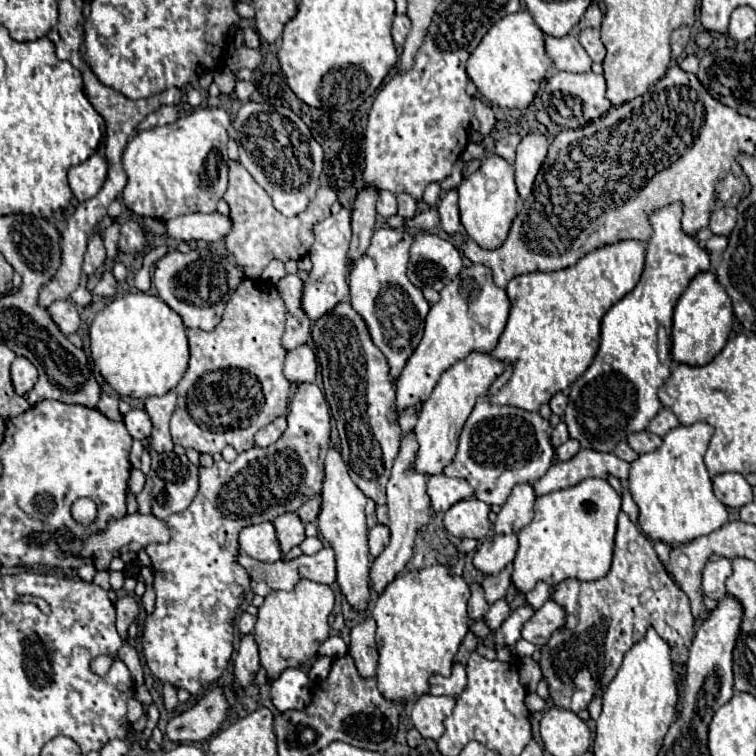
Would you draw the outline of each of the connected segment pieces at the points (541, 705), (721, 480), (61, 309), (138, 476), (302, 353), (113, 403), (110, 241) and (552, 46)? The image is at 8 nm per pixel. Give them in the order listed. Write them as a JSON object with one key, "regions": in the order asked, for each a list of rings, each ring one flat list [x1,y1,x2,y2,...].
{"regions":[[[528,693,526,695,526,707,530,713,536,713,536,711,544,711,546,709,546,701,542,697,538,697,536,693]],[[722,473,714,477,714,495,726,505,726,507,742,507,746,503,752,503,752,487,740,473]],[[56,301,48,307,54,323,60,327,60,331,64,335,72,335,80,329,80,315,74,307,74,303,70,301]],[[132,469,132,473,130,473,130,491,134,493,134,495,138,495,140,491,142,491,142,487,144,487,144,473,140,471,140,469]],[[300,345,292,351,288,351,286,363,284,363,284,375,290,383,314,383,318,371,316,355,308,345]],[[102,395,100,403,98,403,98,411,104,413,112,421,122,421,122,413,118,411,118,399,114,399,114,397]],[[112,223,104,233,104,245,106,245,108,259,114,259,116,253,118,253,118,233,120,233,120,225,118,223]],[[570,33,562,39,546,35,546,53,560,71,588,73,592,67,592,59,582,49,582,45,578,43,578,37,574,33]]]}

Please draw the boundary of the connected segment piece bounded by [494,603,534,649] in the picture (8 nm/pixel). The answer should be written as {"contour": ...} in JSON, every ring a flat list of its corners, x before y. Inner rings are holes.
{"contour":[[524,603,524,605,520,605,518,609,514,609,512,615,510,615,510,617,502,623,502,627,494,633,494,637,496,637,496,649,514,645,514,643,522,637,520,631,522,631,524,623,526,623,532,615,534,615,534,609,532,609,530,603]]}

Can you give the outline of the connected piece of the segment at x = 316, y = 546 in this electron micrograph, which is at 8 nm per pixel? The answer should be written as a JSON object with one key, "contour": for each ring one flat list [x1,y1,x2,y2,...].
{"contour":[[306,537,302,543,300,543,300,549,304,555,314,555,316,551,322,549,322,543,318,537]]}

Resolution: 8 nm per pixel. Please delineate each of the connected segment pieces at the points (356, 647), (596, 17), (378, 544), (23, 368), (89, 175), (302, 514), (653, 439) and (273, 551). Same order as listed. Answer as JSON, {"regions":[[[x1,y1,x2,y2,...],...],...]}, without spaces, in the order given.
{"regions":[[[366,617,350,631,350,655,354,657,354,663,362,677,376,675,378,649,376,649,374,633,376,633,376,623,372,617]],[[592,1,592,5,590,5,588,11,584,13,584,17,580,19,578,29,586,29,586,27,600,29,600,23,602,23,602,11,600,11,600,7,598,7,598,1]],[[376,525,370,529,370,535,368,535,368,541,370,541,370,553,374,557,378,557,384,547,390,543,390,529,386,525]],[[16,357,14,359,12,369,10,369,10,375,12,375,14,389,20,395,26,395,36,385,36,379,38,379,36,367,28,359,24,359,24,357]],[[100,155,88,157,84,163,68,171,68,183,78,201,92,199,106,181,106,159]],[[314,495,310,501,306,501,296,513,298,517,302,519,302,523,314,523,316,517,318,517,318,511,320,511,320,503,322,503,322,497,320,495]],[[644,429,644,431,636,431,636,433,630,433,626,443,636,451,636,453,648,453,648,451,654,451,656,447,660,447,662,439,658,435,654,435,652,431]],[[260,523,242,529,240,549,262,563,276,563,276,559,282,559,280,543,276,539,276,529,272,523]]]}

